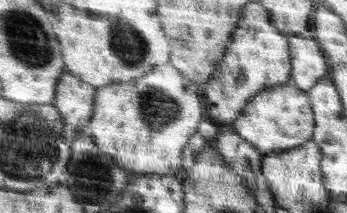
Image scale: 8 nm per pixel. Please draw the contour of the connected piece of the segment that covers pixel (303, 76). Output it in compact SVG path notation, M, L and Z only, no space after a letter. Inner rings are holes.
M290 36L290 46L294 55L293 82L305 91L313 90L329 73L321 42L316 37Z

